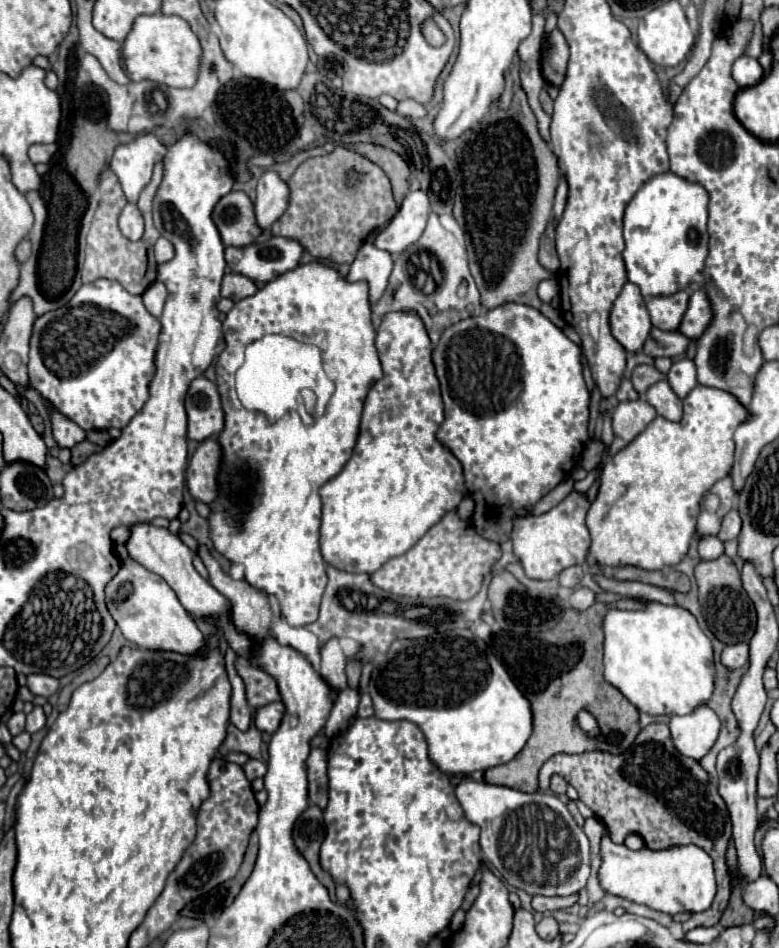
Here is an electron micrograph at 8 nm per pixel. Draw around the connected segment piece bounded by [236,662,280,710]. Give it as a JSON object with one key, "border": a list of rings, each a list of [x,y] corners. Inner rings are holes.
{"border":[[[236,662],[236,672],[244,680],[246,700],[248,700],[248,706],[252,710],[256,710],[256,708],[260,708],[260,706],[264,706],[268,702],[280,700],[276,680],[268,672],[264,672],[262,668],[242,666],[240,662]]]}

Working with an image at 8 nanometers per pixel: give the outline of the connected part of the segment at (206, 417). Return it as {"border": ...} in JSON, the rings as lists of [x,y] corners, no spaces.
{"border":[[[198,376],[186,394],[188,414],[188,438],[202,442],[208,436],[220,434],[224,426],[224,414],[220,408],[220,396],[216,384],[204,376]]]}

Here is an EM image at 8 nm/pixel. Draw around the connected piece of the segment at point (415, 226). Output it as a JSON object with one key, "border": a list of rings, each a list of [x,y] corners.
{"border":[[[422,190],[410,192],[398,208],[398,214],[388,222],[384,230],[378,232],[378,236],[374,238],[374,246],[390,252],[392,256],[400,254],[404,248],[408,248],[412,242],[420,238],[420,234],[426,228],[428,212],[428,196]]]}

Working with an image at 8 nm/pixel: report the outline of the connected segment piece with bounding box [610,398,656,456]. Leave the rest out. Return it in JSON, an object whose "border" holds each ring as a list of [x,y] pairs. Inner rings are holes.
{"border":[[[642,398],[634,402],[620,402],[612,412],[614,442],[610,446],[610,456],[614,456],[628,442],[632,442],[632,438],[636,438],[654,418],[656,410]]]}

